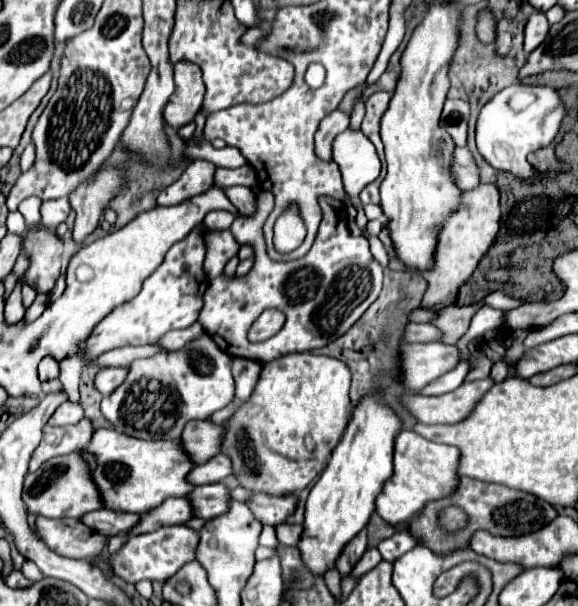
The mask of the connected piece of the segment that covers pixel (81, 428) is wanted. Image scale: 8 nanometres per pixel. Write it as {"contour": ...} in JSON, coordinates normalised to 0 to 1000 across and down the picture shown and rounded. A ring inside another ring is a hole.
{"contour":[[[152,691],[131,698],[131,701],[114,701],[114,705],[90,705],[80,701],[76,708],[76,724],[62,738],[55,757],[52,757],[52,781],[66,777],[66,771],[83,761],[87,754],[114,751],[125,744],[145,741],[156,724],[159,724],[159,698]]]}

